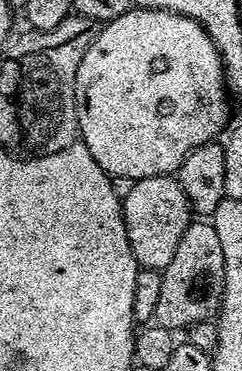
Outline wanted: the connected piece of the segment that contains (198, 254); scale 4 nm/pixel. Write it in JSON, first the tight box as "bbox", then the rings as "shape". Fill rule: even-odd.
{"bbox":[154,221,224,329],"shape":[[[193,221],[189,223],[186,233],[182,233],[182,241],[178,241],[178,249],[170,260],[170,265],[162,273],[162,289],[158,292],[158,305],[154,316],[155,322],[162,327],[187,329],[195,323],[207,323],[219,312],[220,302],[224,299],[224,258],[222,244],[218,242],[218,233],[211,222]]]}

